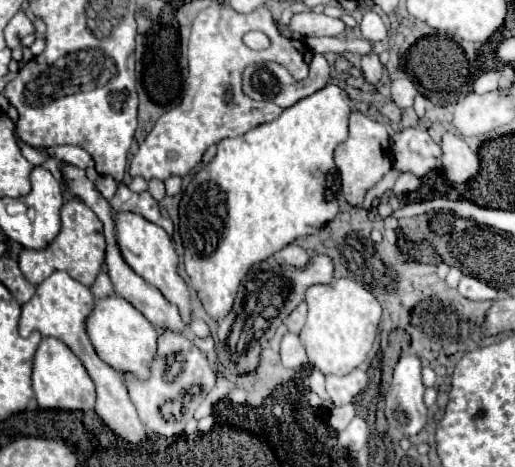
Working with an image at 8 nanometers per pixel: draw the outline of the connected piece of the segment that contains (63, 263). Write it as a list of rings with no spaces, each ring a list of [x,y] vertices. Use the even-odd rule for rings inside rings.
[[[72,199],[64,203],[62,207],[62,229],[56,235],[56,239],[46,249],[40,249],[40,251],[22,249],[18,257],[18,265],[20,265],[22,275],[32,285],[40,285],[54,271],[66,271],[72,279],[90,287],[104,265],[104,245],[106,241],[104,241],[100,219],[94,215],[94,211],[84,201]]]

